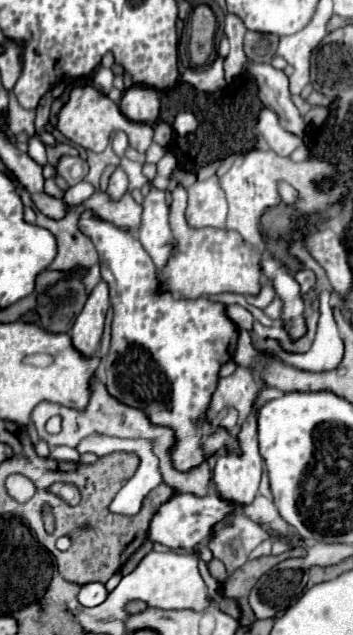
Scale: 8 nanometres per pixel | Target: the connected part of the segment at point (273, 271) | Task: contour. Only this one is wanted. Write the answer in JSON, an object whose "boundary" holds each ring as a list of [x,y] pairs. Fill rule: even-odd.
{"boundary":[[[274,257],[262,259],[264,277],[272,283],[276,295],[282,299],[282,323],[290,335],[292,341],[306,335],[306,319],[304,319],[304,299],[300,285],[296,283],[294,275],[286,269],[284,263],[280,263]]]}

